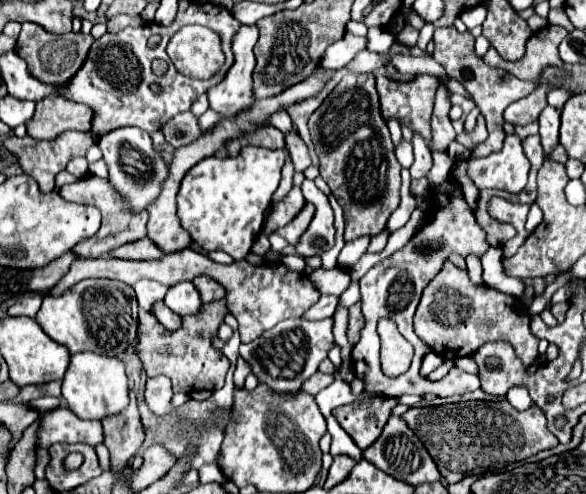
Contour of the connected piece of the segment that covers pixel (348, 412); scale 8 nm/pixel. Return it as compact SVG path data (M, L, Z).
M374 399L374 401L356 401L350 405L336 407L332 415L340 423L340 427L356 441L356 445L364 451L370 447L382 433L396 399Z

